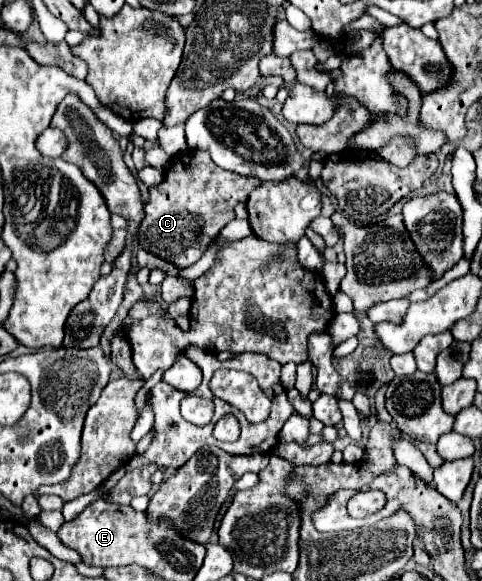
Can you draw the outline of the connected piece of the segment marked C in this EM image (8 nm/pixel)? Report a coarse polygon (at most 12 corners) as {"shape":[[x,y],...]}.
{"shape":[[203,151],[149,189],[139,245],[185,269],[261,181]]}

